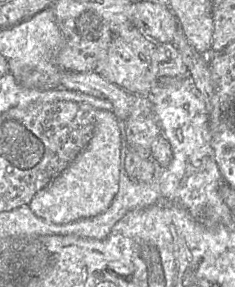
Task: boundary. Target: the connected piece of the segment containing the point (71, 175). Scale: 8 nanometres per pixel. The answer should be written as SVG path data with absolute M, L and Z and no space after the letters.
M97 110L91 140L76 159L46 187L38 191L28 206L32 212L54 224L65 224L104 212L119 188L121 134L112 111Z

